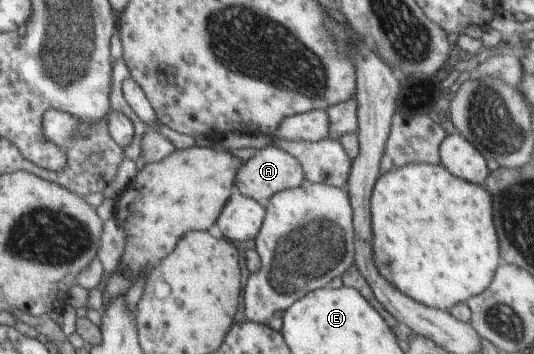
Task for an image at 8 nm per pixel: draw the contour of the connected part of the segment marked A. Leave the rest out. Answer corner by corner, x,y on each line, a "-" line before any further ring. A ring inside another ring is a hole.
274,145
267,146
261,150
257,150
252,158
244,162
244,166
240,168
235,176
234,188
245,197
250,197
256,202
267,207
269,200
277,193
294,187
301,187
306,182
301,164
293,155
282,150
281,147

